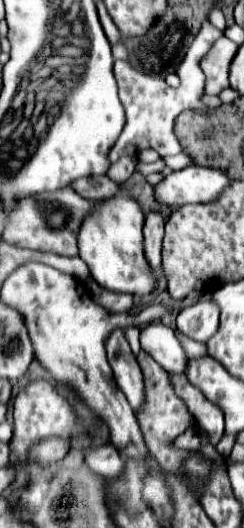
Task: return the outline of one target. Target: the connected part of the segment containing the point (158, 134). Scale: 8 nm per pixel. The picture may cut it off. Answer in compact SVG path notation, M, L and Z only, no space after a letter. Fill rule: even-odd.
M203 21L203 25L201 25L199 33L195 35L187 55L181 61L181 67L179 67L181 83L179 83L179 87L168 86L161 75L133 69L133 66L129 65L127 61L115 61L113 73L115 73L115 79L117 79L117 85L119 85L119 99L125 107L125 113L127 113L127 123L125 123L125 129L119 135L117 143L109 151L109 161L111 163L115 163L123 155L131 155L131 149L135 153L139 153L143 149L155 149L161 157L181 153L181 145L179 145L177 137L173 135L175 117L185 109L207 109L207 105L201 101L205 75L199 67L199 59L209 51L209 47L221 35L223 35L223 31L215 29L209 21Z

